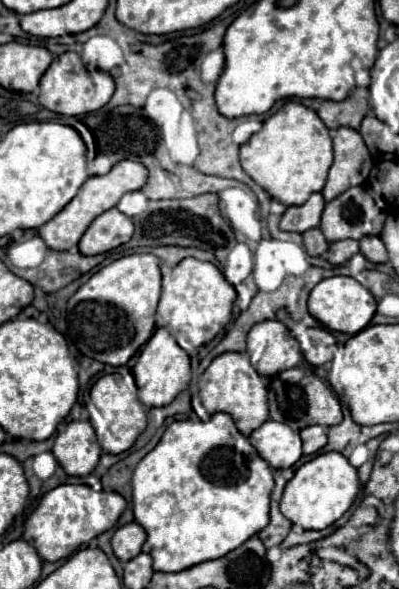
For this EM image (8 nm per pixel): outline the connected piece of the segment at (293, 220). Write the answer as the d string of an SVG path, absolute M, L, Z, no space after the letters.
M312 193L304 205L294 205L294 207L286 209L286 213L282 215L282 221L280 221L280 229L304 233L312 227L318 227L324 205L326 205L324 197L320 193Z

